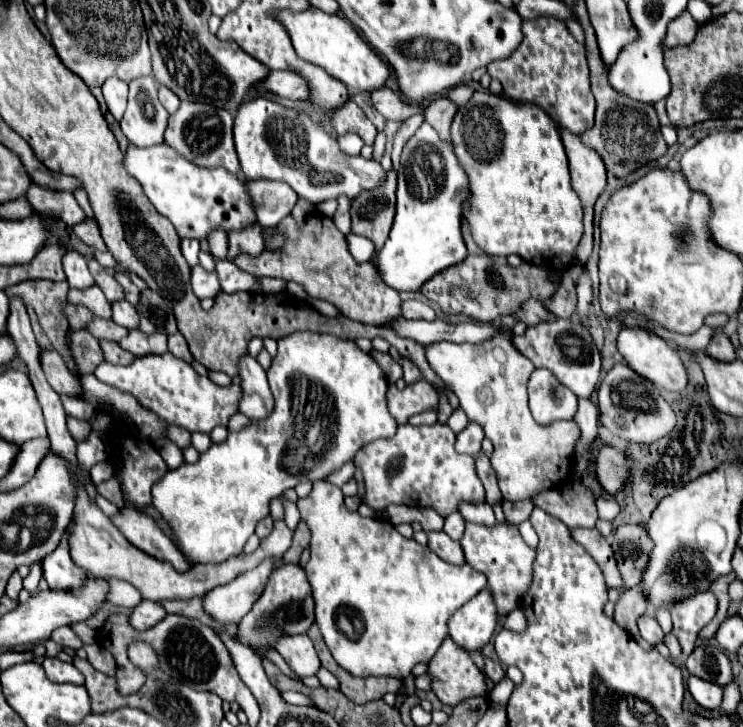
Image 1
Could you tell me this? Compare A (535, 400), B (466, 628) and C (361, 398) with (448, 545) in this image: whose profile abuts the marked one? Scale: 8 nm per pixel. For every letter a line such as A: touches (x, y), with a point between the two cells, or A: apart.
A: apart
B: apart
C: apart

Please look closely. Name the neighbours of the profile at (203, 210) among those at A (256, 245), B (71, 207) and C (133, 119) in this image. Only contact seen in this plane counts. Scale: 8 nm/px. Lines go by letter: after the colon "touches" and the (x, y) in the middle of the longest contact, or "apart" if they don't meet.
A: touches (243, 229)
B: apart
C: touches (145, 147)

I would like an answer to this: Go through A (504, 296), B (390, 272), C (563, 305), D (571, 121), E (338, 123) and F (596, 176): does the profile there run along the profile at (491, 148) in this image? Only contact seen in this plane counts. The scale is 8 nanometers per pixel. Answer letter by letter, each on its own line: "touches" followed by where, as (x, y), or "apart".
A: touches (539, 267)
B: touches (468, 179)
C: touches (567, 267)
D: touches (534, 105)
E: apart
F: touches (573, 190)

